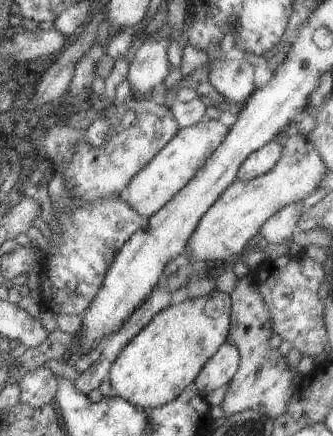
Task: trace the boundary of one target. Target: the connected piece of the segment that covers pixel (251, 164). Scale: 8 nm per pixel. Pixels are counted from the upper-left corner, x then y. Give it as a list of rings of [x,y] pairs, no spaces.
[[[266,142],[258,150],[250,152],[238,168],[236,182],[250,182],[250,180],[266,174],[276,164],[280,152],[282,152],[282,148],[276,142]]]

